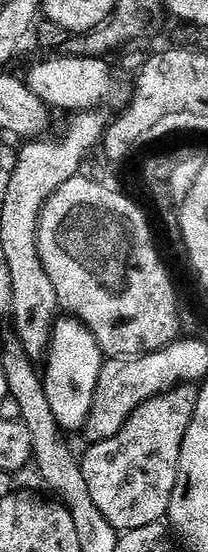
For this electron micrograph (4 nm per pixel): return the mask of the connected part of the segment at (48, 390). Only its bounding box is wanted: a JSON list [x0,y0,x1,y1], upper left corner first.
[43,318,102,433]

